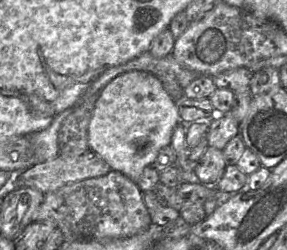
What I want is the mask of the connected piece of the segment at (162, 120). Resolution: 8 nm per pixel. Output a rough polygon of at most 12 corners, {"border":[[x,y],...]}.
{"border":[[158,77],[109,82],[89,150],[137,183],[180,124]]}

